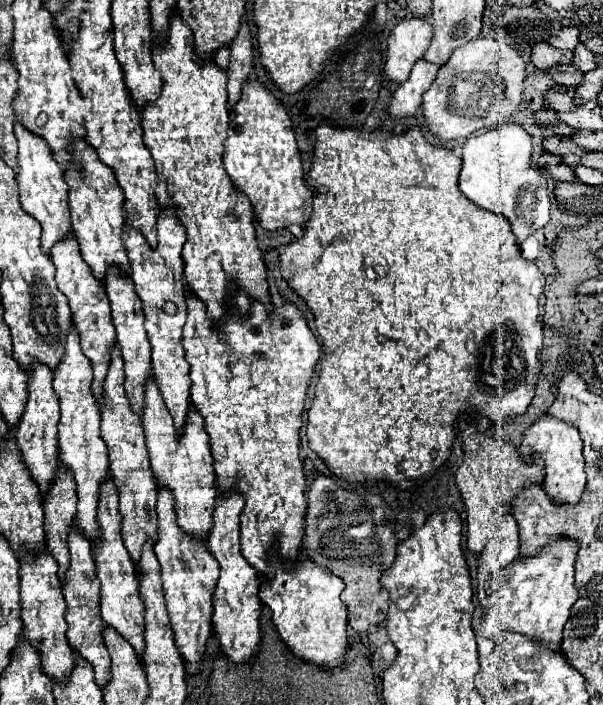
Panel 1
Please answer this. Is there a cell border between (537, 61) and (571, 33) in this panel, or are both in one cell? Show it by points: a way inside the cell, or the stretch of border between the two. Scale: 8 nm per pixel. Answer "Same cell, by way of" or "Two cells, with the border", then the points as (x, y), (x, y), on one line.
Two cells, with the border (548, 42), (552, 47), (555, 47), (556, 49), (573, 51)

